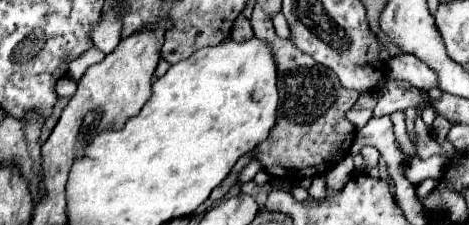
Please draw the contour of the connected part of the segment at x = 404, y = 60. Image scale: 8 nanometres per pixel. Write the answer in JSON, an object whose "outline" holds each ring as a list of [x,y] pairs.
{"outline":[[[407,53],[387,61],[387,75],[399,81],[407,81],[423,91],[429,91],[433,85],[437,85],[437,75],[423,61]]]}

